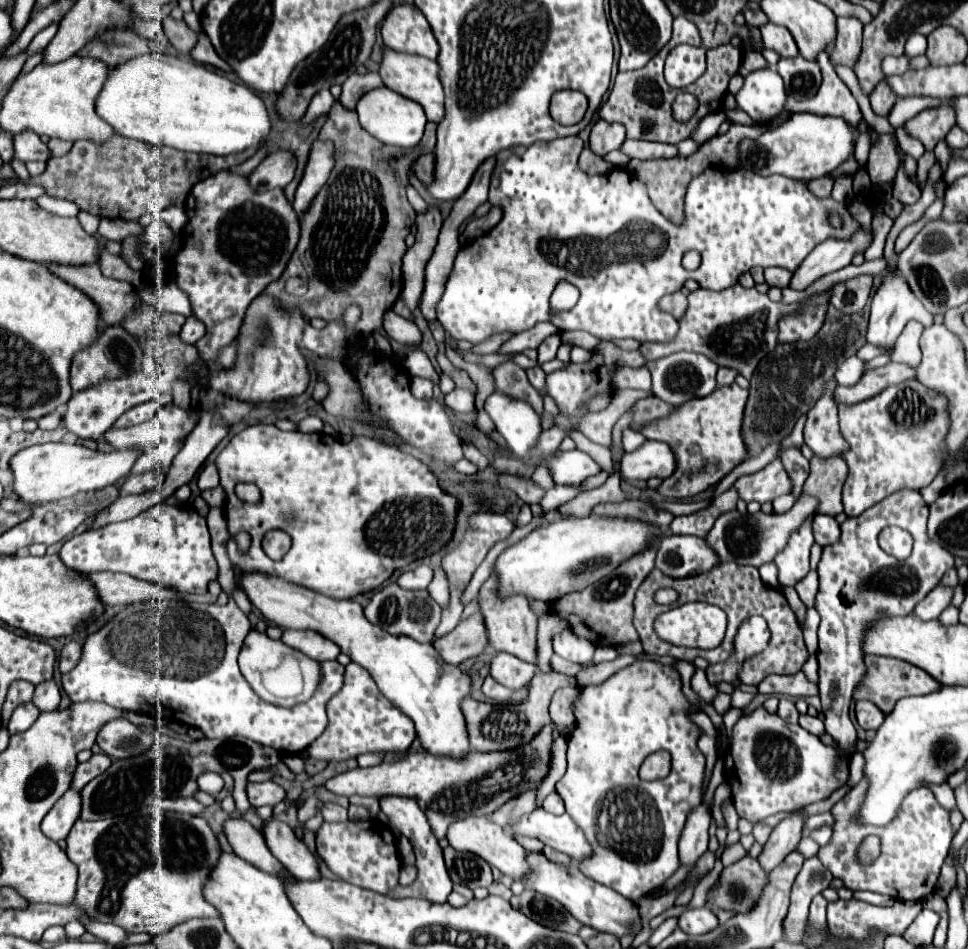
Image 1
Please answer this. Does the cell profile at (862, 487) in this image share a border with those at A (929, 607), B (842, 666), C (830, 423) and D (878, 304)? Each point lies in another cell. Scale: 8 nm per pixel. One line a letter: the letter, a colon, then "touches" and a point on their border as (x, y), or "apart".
A: apart
B: touches (882, 499)
C: touches (841, 432)
D: apart

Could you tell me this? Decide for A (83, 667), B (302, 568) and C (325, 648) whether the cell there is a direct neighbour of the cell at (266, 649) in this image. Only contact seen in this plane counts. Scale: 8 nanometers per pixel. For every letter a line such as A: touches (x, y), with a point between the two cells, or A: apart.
A: touches (258, 695)
B: apart
C: touches (300, 651)

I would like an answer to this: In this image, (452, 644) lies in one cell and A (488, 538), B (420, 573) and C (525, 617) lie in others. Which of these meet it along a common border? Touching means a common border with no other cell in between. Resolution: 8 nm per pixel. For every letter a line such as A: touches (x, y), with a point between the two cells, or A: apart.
A: touches (452, 629)
B: apart
C: touches (486, 627)

